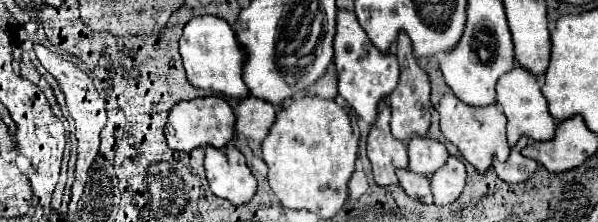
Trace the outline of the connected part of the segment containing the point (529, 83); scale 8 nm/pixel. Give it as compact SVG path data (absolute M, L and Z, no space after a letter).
M515 65L515 71L501 75L497 83L497 103L501 105L505 117L507 117L507 139L513 147L523 135L533 141L549 141L555 137L557 123L551 119L551 113L547 111L547 101L541 93L539 81L529 71L523 71L523 67Z

